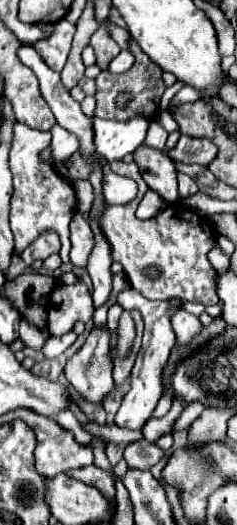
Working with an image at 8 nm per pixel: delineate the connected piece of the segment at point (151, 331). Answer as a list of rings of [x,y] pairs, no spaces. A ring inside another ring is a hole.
[[[128,288],[126,292],[122,292],[118,296],[118,302],[124,306],[124,310],[130,308],[138,308],[142,312],[144,318],[144,336],[142,336],[142,346],[140,352],[136,356],[132,374],[130,374],[130,390],[122,400],[122,406],[116,414],[116,424],[118,426],[126,426],[126,428],[142,428],[146,424],[146,420],[152,416],[160,396],[164,394],[164,370],[170,358],[170,352],[176,344],[176,334],[172,328],[172,316],[182,308],[182,300],[174,298],[174,300],[160,300],[160,302],[148,302],[144,300],[138,292],[134,292],[132,288]]]

